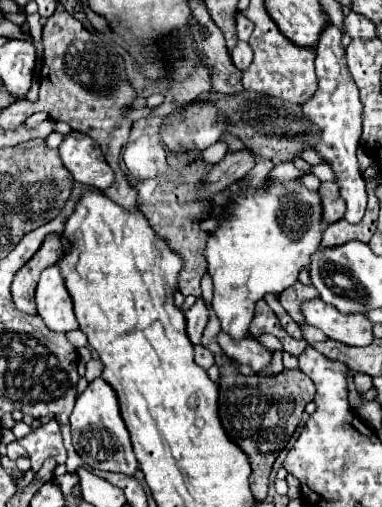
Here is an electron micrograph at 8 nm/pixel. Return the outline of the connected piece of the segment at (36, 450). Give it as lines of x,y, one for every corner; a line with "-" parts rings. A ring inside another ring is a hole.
49,419
41,427
31,431
23,439
19,439
19,445
29,453
33,471
39,471
43,461
47,461
47,459
55,459
59,464
65,463
67,460
67,451
63,445
63,439
61,439
57,419

